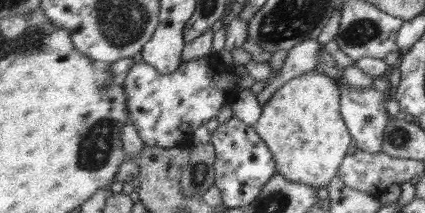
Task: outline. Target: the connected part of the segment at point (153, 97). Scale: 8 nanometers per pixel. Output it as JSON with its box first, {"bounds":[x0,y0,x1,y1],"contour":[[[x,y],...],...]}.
{"bounds":[120,52,239,148],"contour":[[[216,52],[198,60],[188,60],[188,62],[179,65],[179,68],[171,74],[161,74],[151,64],[141,61],[133,65],[120,80],[125,93],[127,93],[129,122],[135,126],[135,130],[147,146],[157,146],[157,148],[182,146],[183,142],[192,138],[194,130],[205,126],[209,120],[217,117],[221,108],[231,105],[239,90],[238,78],[234,69],[223,64]]]}

